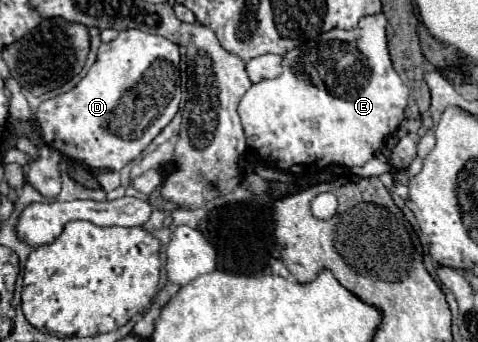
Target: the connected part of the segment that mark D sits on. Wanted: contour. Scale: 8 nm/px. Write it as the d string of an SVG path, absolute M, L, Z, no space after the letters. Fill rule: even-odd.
M142 30L120 32L116 40L100 44L96 62L72 90L40 104L40 108L34 114L34 120L40 126L42 138L54 150L90 168L104 168L116 172L122 170L128 162L132 162L144 152L144 148L178 112L180 88L176 84L174 64L180 64L178 46L166 40L164 36L146 34Z

